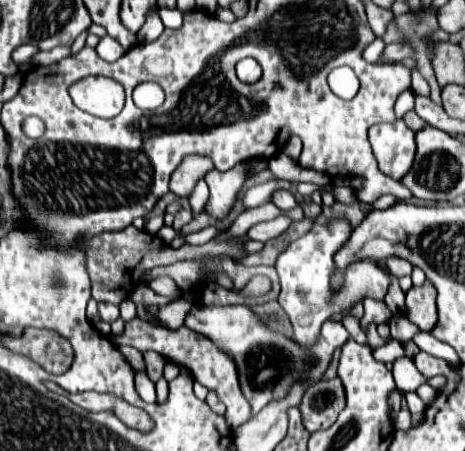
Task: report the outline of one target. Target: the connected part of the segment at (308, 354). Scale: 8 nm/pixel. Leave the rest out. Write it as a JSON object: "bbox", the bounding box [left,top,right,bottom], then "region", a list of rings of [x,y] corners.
{"bbox":[184,305,350,415],"region":[[[192,305],[192,309],[186,313],[184,325],[192,331],[208,335],[220,349],[224,349],[234,359],[242,383],[242,393],[252,405],[252,415],[262,411],[262,407],[266,407],[272,399],[282,399],[292,383],[320,381],[322,373],[330,365],[332,353],[350,339],[348,331],[340,321],[328,319],[322,325],[318,343],[310,349],[304,349],[298,343],[294,343],[290,337],[272,331],[246,305],[224,305],[224,307]]]}

